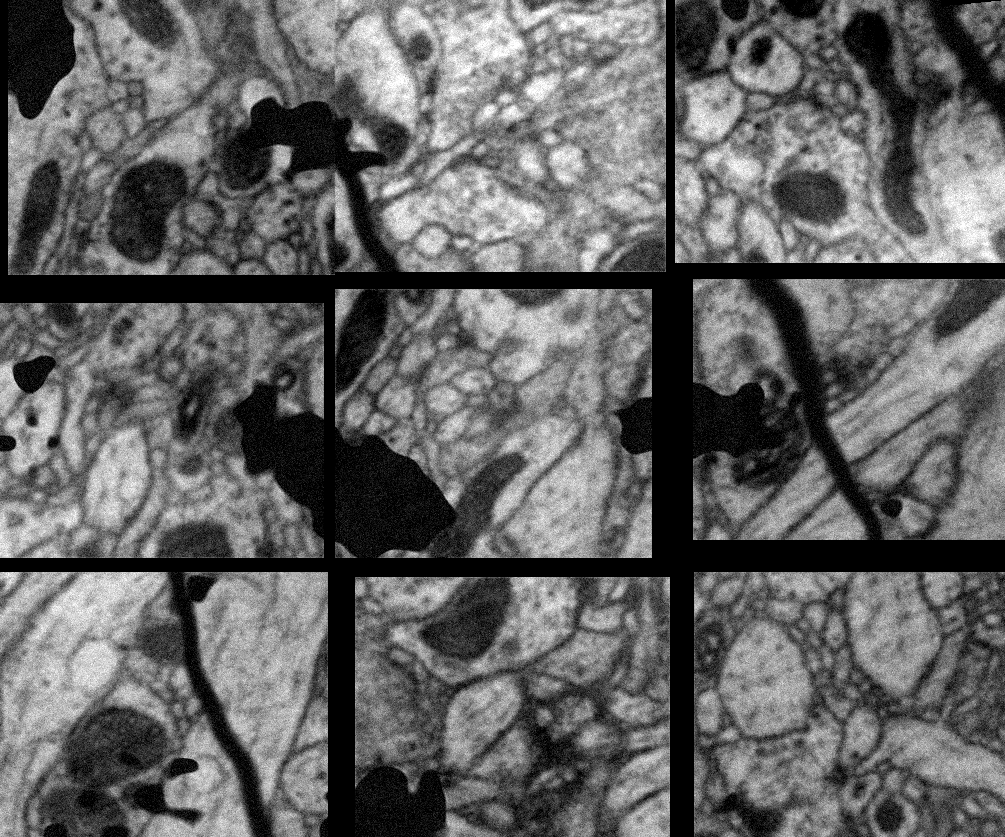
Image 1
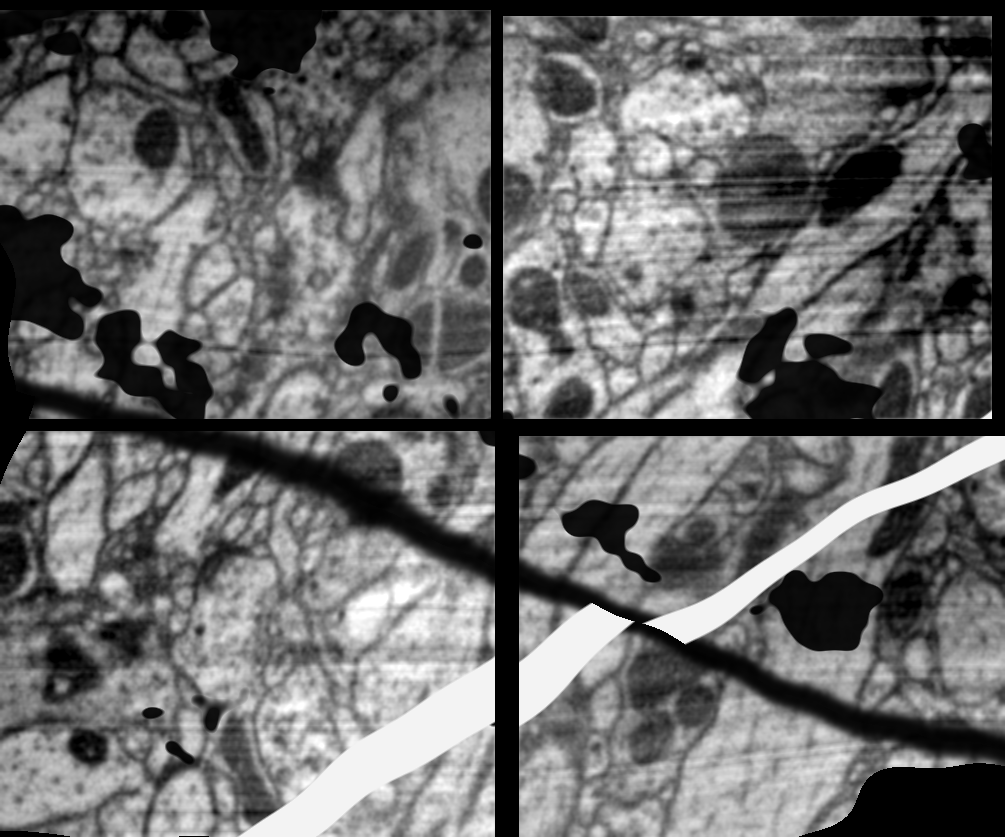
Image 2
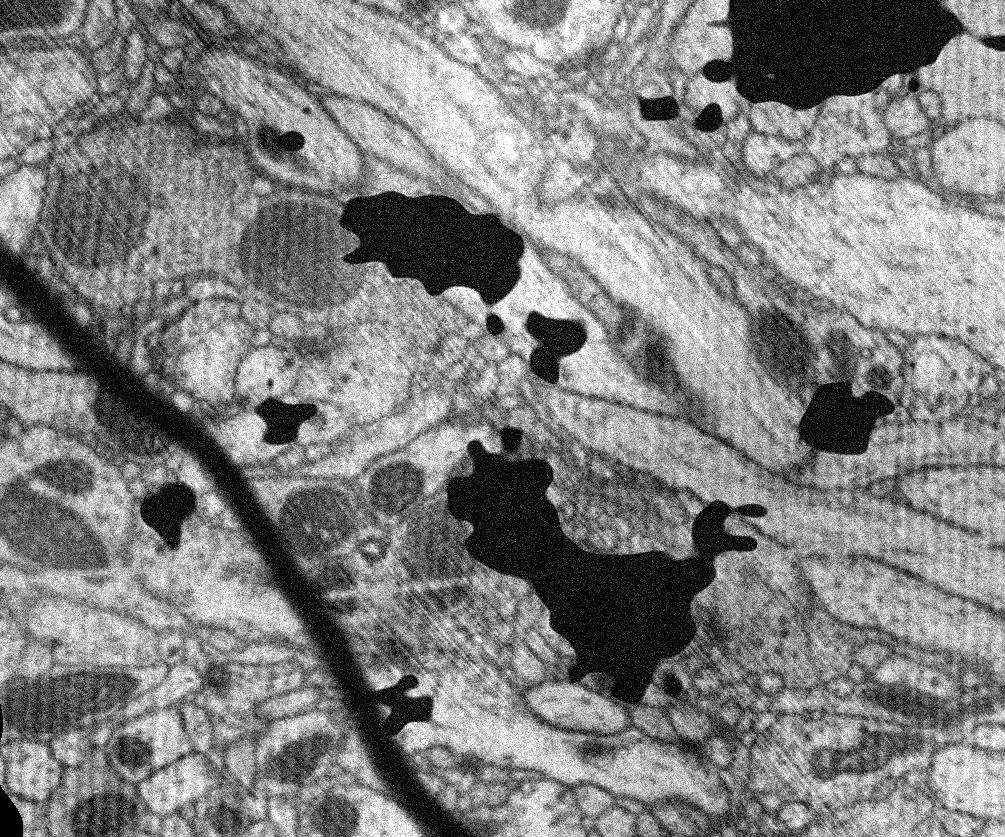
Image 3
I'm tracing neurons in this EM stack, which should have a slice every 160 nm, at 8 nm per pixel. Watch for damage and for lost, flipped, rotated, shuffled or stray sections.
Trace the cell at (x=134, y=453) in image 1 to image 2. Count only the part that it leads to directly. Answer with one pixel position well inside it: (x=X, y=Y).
(x=291, y=413)

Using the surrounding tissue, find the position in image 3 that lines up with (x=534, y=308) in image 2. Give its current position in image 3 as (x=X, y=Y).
(x=414, y=483)

